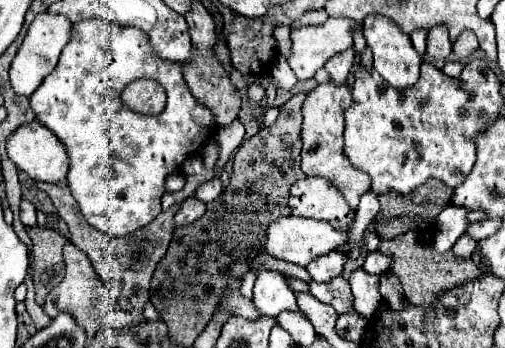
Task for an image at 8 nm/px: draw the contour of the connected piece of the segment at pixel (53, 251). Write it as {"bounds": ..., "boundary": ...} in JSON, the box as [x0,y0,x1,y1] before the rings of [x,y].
{"bounds":[26,228,66,306],"boundary":[[[26,228],[32,240],[32,280],[36,288],[36,302],[42,306],[52,286],[56,286],[64,278],[64,260],[62,248],[66,238],[54,228]]]}

